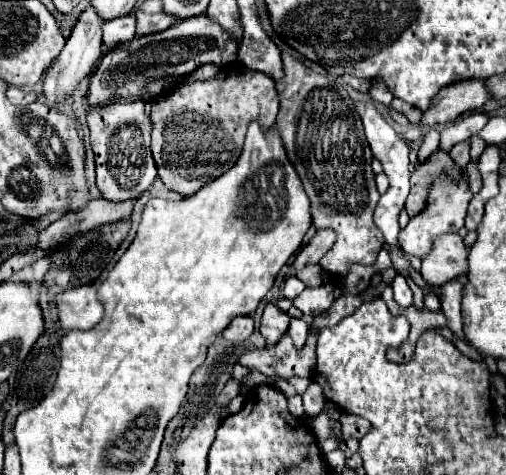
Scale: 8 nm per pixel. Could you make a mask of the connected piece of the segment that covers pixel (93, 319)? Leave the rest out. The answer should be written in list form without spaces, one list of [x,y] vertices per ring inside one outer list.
[[[95,285],[69,289],[55,297],[59,307],[59,321],[65,331],[93,329],[105,315],[105,307],[97,297]]]

